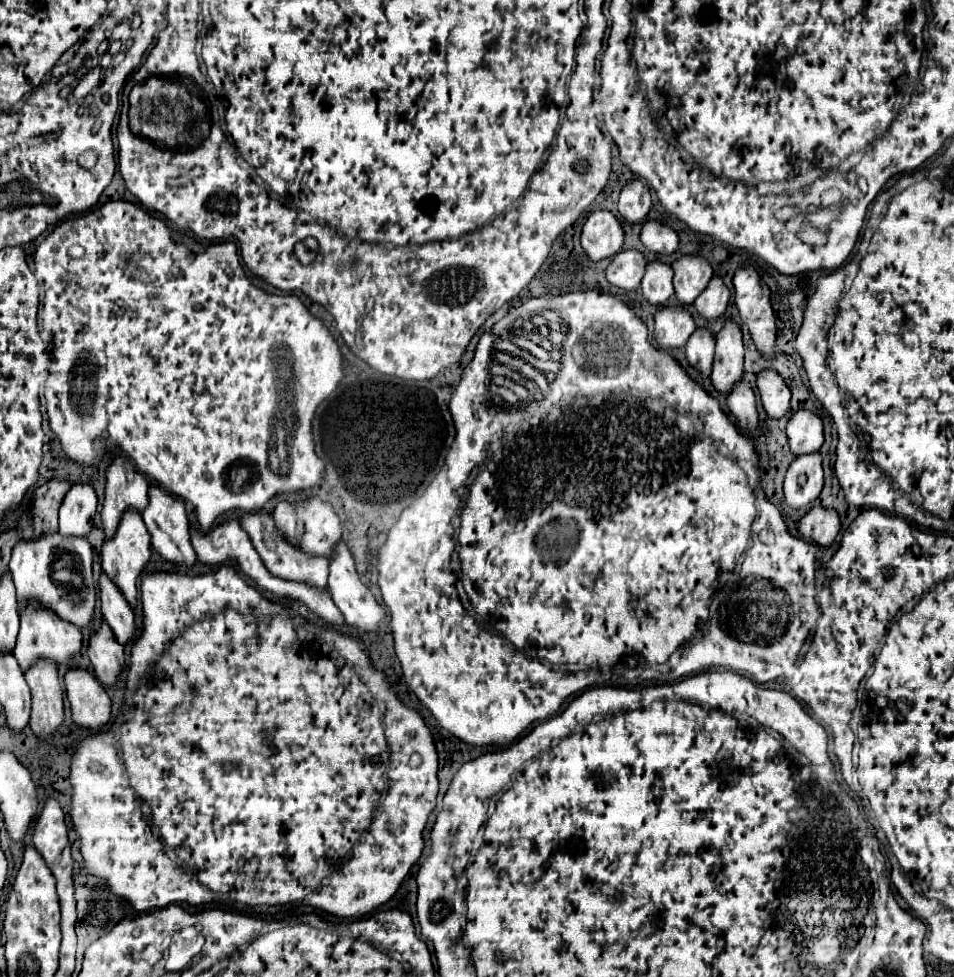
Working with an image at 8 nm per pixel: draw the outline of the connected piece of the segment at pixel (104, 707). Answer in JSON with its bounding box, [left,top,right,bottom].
[64,669,110,729]

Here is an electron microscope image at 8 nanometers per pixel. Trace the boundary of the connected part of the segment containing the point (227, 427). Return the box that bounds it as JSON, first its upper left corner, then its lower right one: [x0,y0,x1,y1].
[34,201,344,531]

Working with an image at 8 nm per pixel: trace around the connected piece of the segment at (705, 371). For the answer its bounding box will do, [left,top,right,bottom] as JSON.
[686,327,714,377]

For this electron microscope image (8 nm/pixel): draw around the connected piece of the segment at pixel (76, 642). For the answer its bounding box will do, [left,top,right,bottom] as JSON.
[14,603,82,671]

